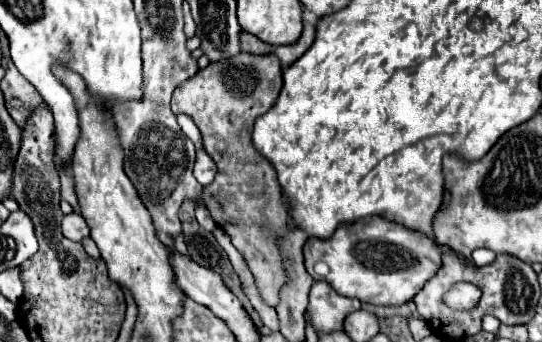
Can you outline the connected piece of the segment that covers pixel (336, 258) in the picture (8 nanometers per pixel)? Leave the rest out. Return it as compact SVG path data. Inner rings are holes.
M379 215L361 219L353 225L341 225L329 239L315 239L315 237L307 239L303 251L305 251L305 267L315 281L327 281L339 295L355 297L361 303L369 305L403 305L411 301L425 287L425 283L437 275L437 271L443 265L441 251L429 235Z

